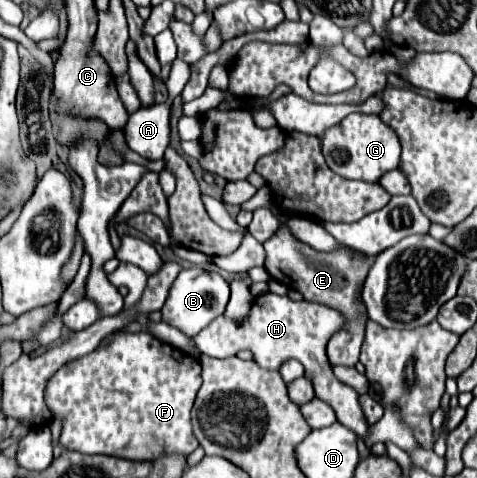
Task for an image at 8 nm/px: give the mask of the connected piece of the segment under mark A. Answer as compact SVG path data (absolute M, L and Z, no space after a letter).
M169 106L141 107L124 127L128 147L147 160L161 160L169 144Z

